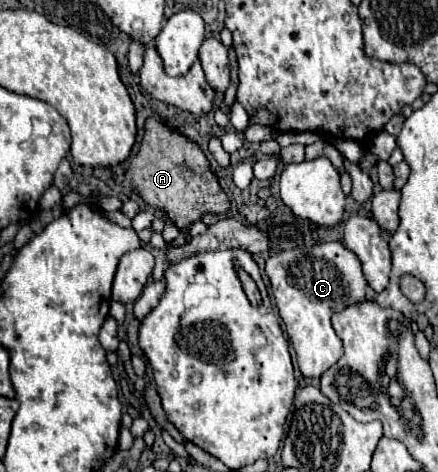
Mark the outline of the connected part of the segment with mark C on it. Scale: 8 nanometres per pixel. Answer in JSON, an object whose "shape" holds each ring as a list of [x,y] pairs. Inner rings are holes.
{"shape":[[[323,242],[309,250],[283,250],[267,258],[265,272],[271,280],[271,290],[279,308],[279,316],[283,318],[287,336],[295,348],[297,364],[305,378],[321,378],[325,370],[329,370],[341,358],[341,340],[331,326],[331,316],[335,312],[345,310],[351,304],[361,304],[369,300],[369,284],[361,272],[361,262],[355,252],[347,250],[341,242]]]}

